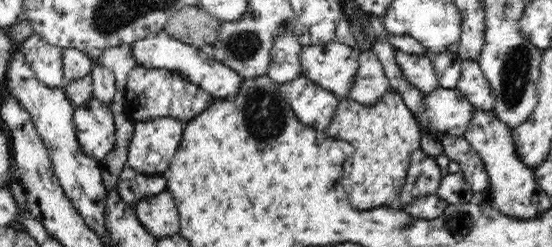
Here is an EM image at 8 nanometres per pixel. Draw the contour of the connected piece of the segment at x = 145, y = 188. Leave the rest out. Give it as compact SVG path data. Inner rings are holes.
M126 166L120 172L114 188L126 205L134 207L138 201L145 197L166 190L167 179L165 174L162 173L160 175L146 175Z

